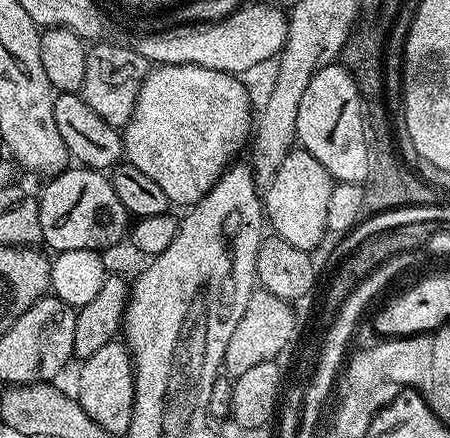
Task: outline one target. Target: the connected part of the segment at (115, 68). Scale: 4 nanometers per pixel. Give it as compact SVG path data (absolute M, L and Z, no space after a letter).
M96 42L87 52L85 81L81 94L83 100L89 105L89 109L94 109L100 117L105 117L109 125L122 129L131 120L149 64L145 57L139 55L134 46L122 47L119 43L103 42Z

